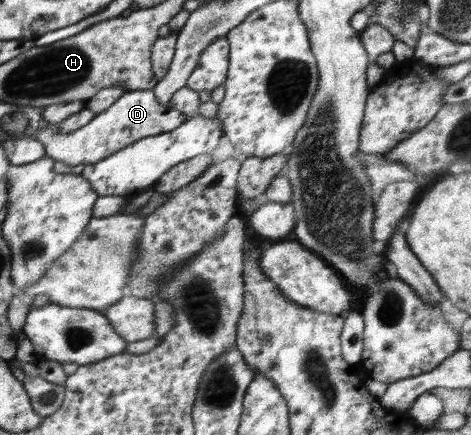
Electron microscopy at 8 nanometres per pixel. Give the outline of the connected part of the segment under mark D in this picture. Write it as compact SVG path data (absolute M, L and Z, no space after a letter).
M153 90L126 91L108 108L95 113L88 124L69 133L61 133L57 126L46 126L33 138L44 145L46 159L67 165L94 164L147 136L170 132L184 123L185 116L169 104L158 102Z

